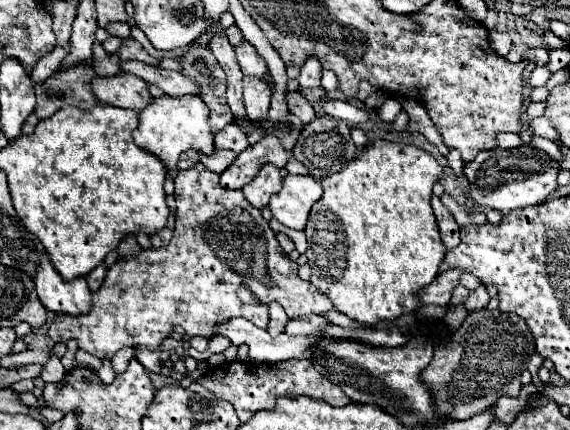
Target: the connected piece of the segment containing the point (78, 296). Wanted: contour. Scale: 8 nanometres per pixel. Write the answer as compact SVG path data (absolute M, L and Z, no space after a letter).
M49 258L41 262L41 270L35 278L37 298L45 310L55 316L81 316L89 314L93 308L91 290L85 278L77 278L73 282L65 282L55 270Z

